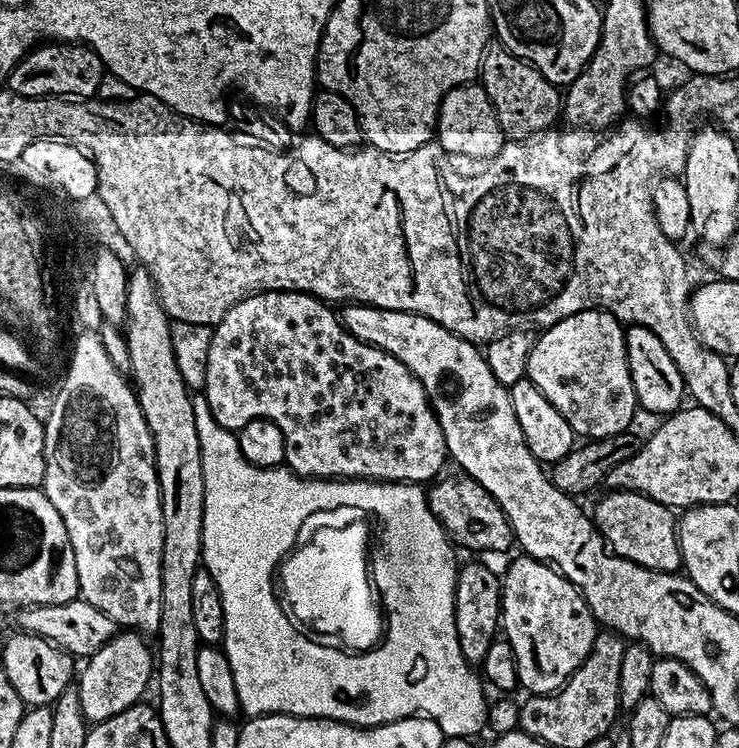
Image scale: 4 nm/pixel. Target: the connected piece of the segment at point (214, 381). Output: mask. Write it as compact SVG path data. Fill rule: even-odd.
M256 292L239 300L212 328L202 394L208 399L214 418L223 428L229 430L238 430L251 420L274 422L274 426L282 430L282 438L286 442L284 458L287 467L297 476L322 480L382 480L390 484L423 485L424 480L435 481L441 475L440 467L443 466L444 460L446 462L449 459L449 453L438 418L432 410L422 382L398 358L352 336L341 323L341 317L328 308L331 307L325 301L318 296L311 296L308 292Z

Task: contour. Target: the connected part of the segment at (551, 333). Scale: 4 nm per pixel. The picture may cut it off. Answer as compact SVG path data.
M587 308L585 312L562 318L535 337L528 355L527 379L531 380L534 386L538 386L542 394L546 394L558 414L562 414L562 418L570 422L577 437L601 440L619 432L627 432L633 427L632 419L635 418L636 412L638 413L638 405L626 358L625 331L625 325L608 312L599 308Z

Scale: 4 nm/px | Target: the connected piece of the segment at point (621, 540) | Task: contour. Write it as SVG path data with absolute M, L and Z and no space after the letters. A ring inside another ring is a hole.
M612 490L607 494L609 496L602 497L596 504L594 523L609 549L655 572L679 573L682 568L680 538L673 509L646 498L641 492Z

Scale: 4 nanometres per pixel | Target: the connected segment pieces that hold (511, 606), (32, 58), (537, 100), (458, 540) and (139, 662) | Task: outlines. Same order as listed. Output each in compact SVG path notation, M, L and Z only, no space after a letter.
M520 554L517 555L517 557L517 560L509 566L508 573L503 573L502 576L502 632L514 650L514 658L516 659L516 665L518 666L518 678L520 679L519 687L521 689L525 688L525 693L528 694L557 692L557 690L563 688L564 683L579 670L580 663L582 663L590 654L592 643L596 641L598 625L595 618L592 616L590 606L582 598L582 594L563 576L563 574L561 574L560 571L558 571L557 568L552 567L550 564L543 564L542 561L536 560L533 556Z
M44 42L27 52L14 66L6 81L7 91L26 98L63 96L92 98L99 93L106 75L102 58L86 44L75 42Z
M492 46L485 51L479 79L494 106L500 129L508 140L533 139L549 131L556 119L561 119L561 89L549 82L532 64L519 60L502 46Z
M446 476L437 479L427 489L426 495L434 518L438 518L452 544L461 544L472 552L504 552L508 547L513 547L512 527L508 525L506 514L496 499L472 476Z
M132 630L117 634L109 644L104 644L92 656L87 657L84 673L78 676L78 691L82 702L82 714L92 724L101 724L114 714L122 714L132 704L141 703L144 691L149 691L154 676L154 652L144 645L145 637Z

